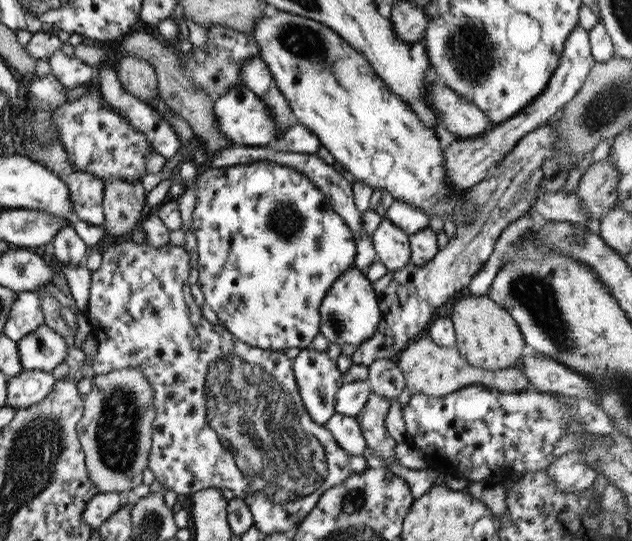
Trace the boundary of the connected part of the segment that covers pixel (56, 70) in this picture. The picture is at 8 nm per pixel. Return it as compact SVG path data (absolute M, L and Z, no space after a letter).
M61 50L56 51L48 59L48 64L52 68L51 74L62 83L66 90L90 83L90 80L97 74L96 67L90 66L76 57L65 55Z

